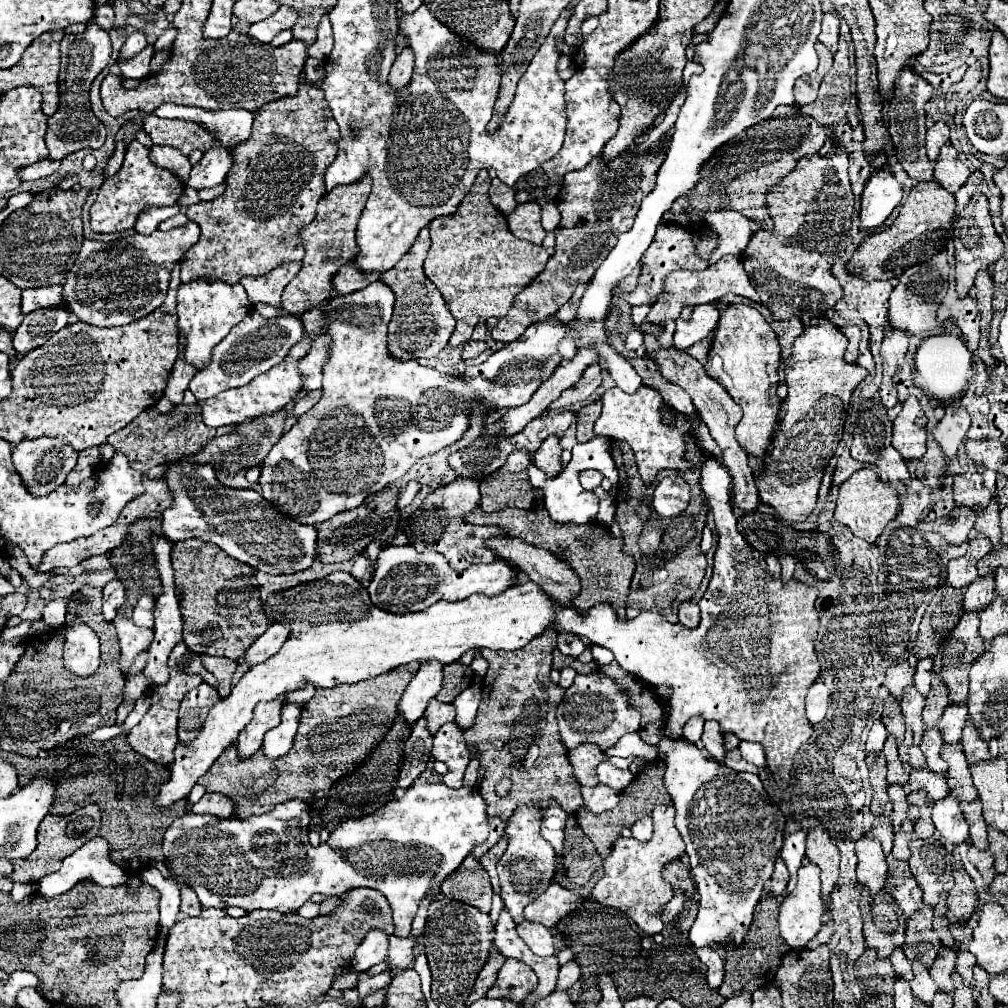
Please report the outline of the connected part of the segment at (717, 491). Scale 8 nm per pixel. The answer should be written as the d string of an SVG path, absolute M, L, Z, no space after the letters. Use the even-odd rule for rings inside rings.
M705 452L705 460L701 468L701 488L705 492L705 502L715 516L715 526L719 530L719 544L715 552L713 578L709 582L707 592L699 600L701 622L697 628L685 628L681 624L671 624L659 612L641 612L633 620L621 620L615 608L607 602L599 602L591 606L587 612L579 612L575 606L561 606L553 602L545 594L545 590L531 580L515 584L507 588L505 592L491 596L491 598L485 594L473 594L471 598L461 600L461 602L439 600L437 604L429 606L423 612L409 612L409 614L391 614L391 612L385 612L373 606L365 586L361 586L361 582L357 582L347 572L333 572L323 580L301 584L301 586L281 592L281 608L273 600L271 606L265 606L265 614L271 618L271 622L289 622L293 630L291 638L283 644L281 652L271 656L267 662L253 666L233 686L231 694L211 708L195 740L177 744L175 762L169 768L171 778L161 786L159 796L155 798L155 806L165 808L189 796L199 776L203 776L203 772L223 754L223 750L229 744L237 740L239 732L251 722L251 714L257 702L275 700L277 696L285 696L289 692L303 688L307 682L315 684L317 688L333 688L339 684L369 680L397 666L409 664L413 660L425 662L427 658L435 658L443 664L451 664L459 660L467 650L473 650L473 648L519 650L533 638L541 636L547 628L559 634L575 634L589 644L609 648L615 654L615 660L621 664L621 668L625 668L629 674L653 686L671 684L673 688L671 718L665 730L669 738L681 738L683 724L691 716L701 714L705 720L717 720L725 734L733 732L741 740L763 744L765 754L767 754L767 766L777 786L785 790L785 786L791 780L791 768L793 768L795 754L809 740L813 732L813 726L805 716L805 694L809 686L819 678L819 672L821 672L821 664L817 660L815 646L813 646L815 636L819 632L819 614L815 610L815 600L819 592L815 586L807 586L805 582L799 582L795 578L791 578L789 582L783 582L783 580L767 582L767 590L771 590L771 594L767 594L767 602L763 602L763 606L755 606L755 610L743 610L743 606L739 606L739 610L731 610L731 586L739 582L739 574L743 574L747 566L763 566L765 558L761 552L751 548L735 528L737 518L731 512L729 484L731 484L731 476L727 468Z

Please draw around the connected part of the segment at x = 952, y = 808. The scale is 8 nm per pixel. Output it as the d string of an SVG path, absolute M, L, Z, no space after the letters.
M945 796L933 804L933 824L941 836L951 836L957 842L963 842L969 836L969 826L953 796Z

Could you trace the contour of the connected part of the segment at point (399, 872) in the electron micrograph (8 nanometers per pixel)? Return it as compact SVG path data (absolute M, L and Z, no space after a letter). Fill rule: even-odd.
M417 778L401 798L389 800L373 814L341 822L331 832L329 840L325 844L319 844L317 848L309 844L307 836L310 820L310 808L299 798L277 804L271 812L261 816L249 816L245 820L217 818L213 814L193 812L187 812L181 818L177 818L165 830L163 836L163 856L171 876L165 878L159 870L143 870L141 874L141 880L151 884L160 893L158 936L162 939L167 937L180 912L180 889L173 883L173 878L177 882L185 882L187 886L191 886L203 902L203 908L239 906L247 912L297 912L313 894L341 896L357 886L367 886L383 892L389 900L395 920L395 936L409 936L411 922L417 914L419 902L423 894L427 894L427 890L431 888L431 882L441 884L443 878L447 878L447 874L453 874L457 866L465 860L465 856L469 856L469 852L477 844L483 844L487 840L491 830L485 812L485 800L477 788L471 788L471 792L457 794L455 790L449 790L445 784L429 782L425 778Z

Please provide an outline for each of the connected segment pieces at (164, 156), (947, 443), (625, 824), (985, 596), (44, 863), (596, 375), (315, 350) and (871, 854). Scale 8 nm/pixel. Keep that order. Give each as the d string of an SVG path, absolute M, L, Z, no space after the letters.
M151 146L149 148L149 156L151 162L159 168L169 170L173 176L177 176L183 184L187 184L189 180L189 172L191 172L191 162L189 156L185 156L183 152L175 150L175 148L165 148L165 146Z
M949 404L945 408L945 418L933 428L933 436L939 442L941 450L945 450L947 460L957 454L959 444L965 440L965 434L971 426L971 416L959 404Z
M657 758L657 760L649 762L645 766L645 770L639 772L625 790L619 792L619 804L613 810L607 810L607 812L594 815L583 806L577 812L577 820L579 820L581 828L583 828L583 832L595 844L597 852L601 854L601 858L607 858L609 856L609 850L613 848L615 840L621 836L621 830L623 828L631 828L643 816L651 816L651 810L657 804L673 804L673 800L671 800L665 784L663 784L663 774L665 774L665 762L661 758Z
M995 574L979 576L967 588L967 610L971 610L971 612L983 610L987 606L987 602L991 602L993 590L995 590Z
M95 804L83 806L73 814L67 816L45 816L41 826L39 826L39 846L37 850L31 854L31 858L27 860L15 860L15 872L11 876L13 882L33 882L33 880L41 880L43 876L59 870L61 862L73 854L77 848L81 848L85 842L89 842L93 836L99 834L99 826L101 826L101 812Z
M591 364L591 366L585 370L583 378L581 378L575 386L567 388L567 390L551 404L551 410L565 410L567 404L575 404L575 402L585 400L587 396L591 396L591 394L599 388L599 384L601 384L601 366L599 366L599 364Z
M321 334L313 342L309 354L303 360L299 360L299 370L303 376L303 390L296 400L304 397L309 391L321 388L321 374L323 374L323 364L329 356L329 348L331 348L331 336Z
M861 836L855 842L855 852L859 858L857 864L857 878L861 884L865 884L865 876L869 878L869 882L873 884L873 892L877 892L875 884L885 884L887 878L887 860L883 854L883 848L879 844L879 840L869 838L869 836Z

